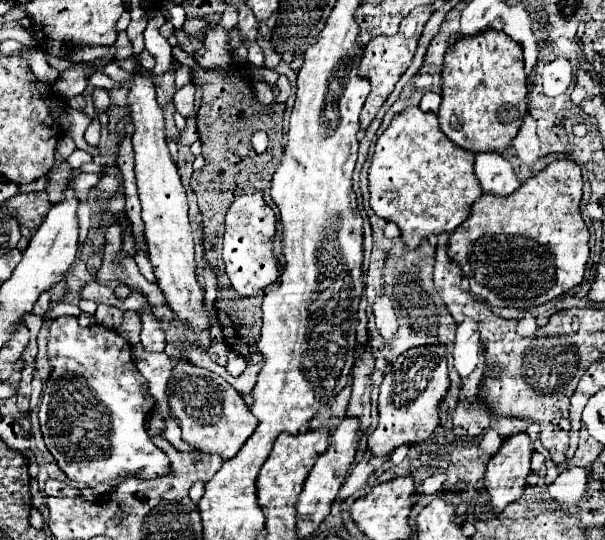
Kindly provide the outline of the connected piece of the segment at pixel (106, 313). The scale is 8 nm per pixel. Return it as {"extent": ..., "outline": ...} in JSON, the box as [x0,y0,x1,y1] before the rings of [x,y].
{"extent":[95,305,123,329],"outline":[[[99,305],[95,311],[95,323],[109,327],[109,329],[117,329],[123,321],[123,311],[109,307],[109,305]]]}

